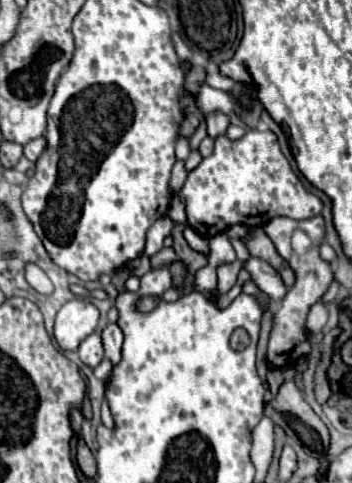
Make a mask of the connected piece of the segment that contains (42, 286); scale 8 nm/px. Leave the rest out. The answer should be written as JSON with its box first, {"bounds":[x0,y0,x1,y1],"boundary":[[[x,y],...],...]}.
{"bounds":[25,263,53,295],"boundary":[[[27,263],[25,267],[25,279],[27,283],[37,291],[37,293],[43,293],[43,295],[49,295],[53,291],[53,283],[49,281],[49,277],[45,275],[45,271],[41,271],[37,265],[33,263]]]}

